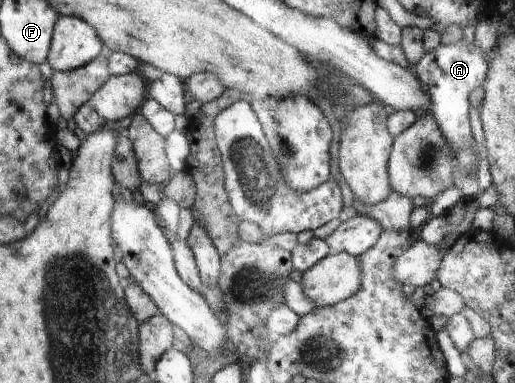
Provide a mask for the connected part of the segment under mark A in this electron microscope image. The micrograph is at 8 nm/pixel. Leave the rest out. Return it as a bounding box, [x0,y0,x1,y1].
[412,39,487,217]

